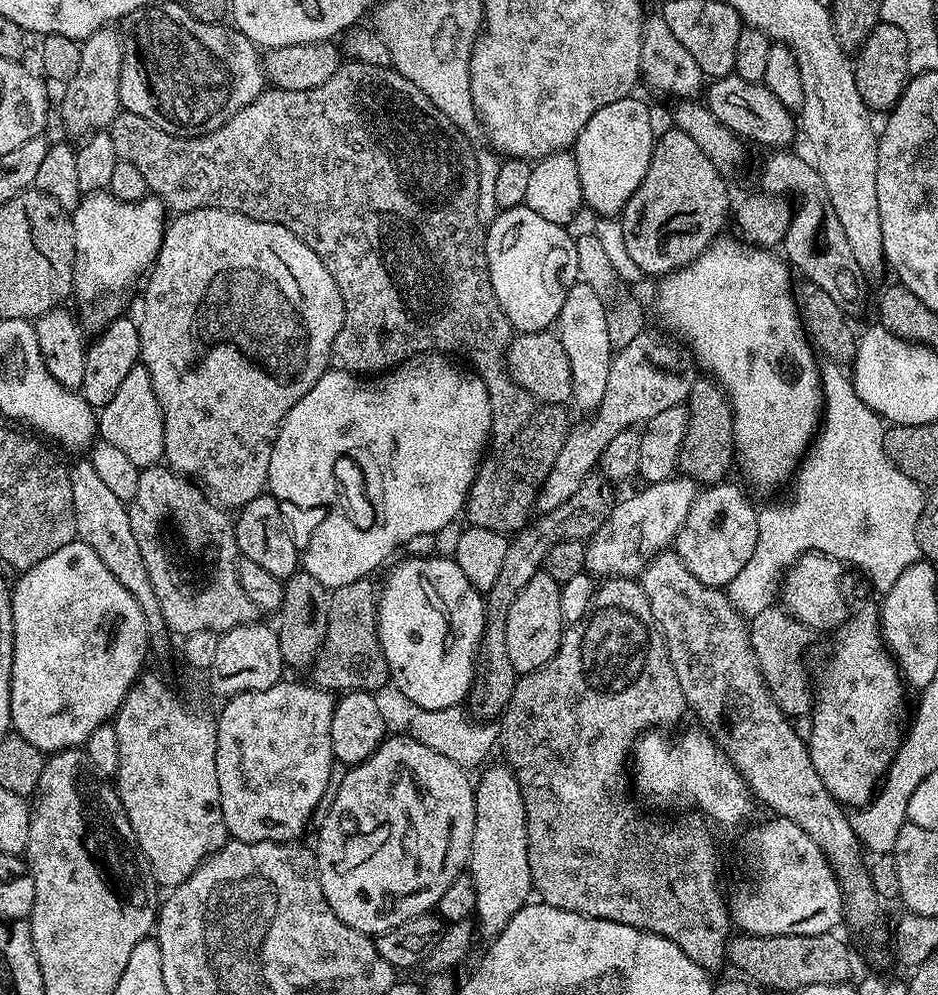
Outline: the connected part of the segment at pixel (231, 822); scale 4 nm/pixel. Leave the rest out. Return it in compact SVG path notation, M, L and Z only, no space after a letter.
M281 682L270 686L270 690L261 692L243 692L237 696L229 696L223 701L224 709L216 720L216 765L218 766L218 794L222 798L222 818L228 827L228 835L233 840L242 842L296 842L301 839L308 819L315 814L316 808L321 807L324 791L328 780L334 775L334 757L332 743L330 742L330 722L334 718L337 697L333 693L313 686L311 683L287 684Z

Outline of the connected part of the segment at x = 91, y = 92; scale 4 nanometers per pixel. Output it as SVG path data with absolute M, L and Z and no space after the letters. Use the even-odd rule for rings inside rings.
M105 26L94 34L87 36L79 45L81 58L79 59L78 70L74 78L63 85L64 101L60 104L60 116L64 119L64 128L72 136L87 137L89 134L107 129L114 118L121 112L120 106L120 75L122 74L122 54L124 45L119 31L116 32L112 26Z

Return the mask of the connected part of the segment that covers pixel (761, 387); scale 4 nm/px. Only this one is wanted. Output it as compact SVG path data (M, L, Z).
M721 234L701 252L700 257L689 262L685 268L676 272L669 272L659 281L656 288L656 312L662 321L667 322L674 330L679 330L684 337L690 338L694 344L692 356L695 363L701 369L705 368L707 375L712 377L724 389L724 395L728 397L728 404L732 407L732 447L734 460L744 471L744 476L756 488L776 488L786 480L791 481L795 477L796 469L800 467L811 443L816 438L816 433L822 423L822 409L824 407L824 392L820 389L820 364L816 360L817 353L814 345L808 339L804 330L804 322L800 318L798 301L794 295L792 284L793 273L789 265L775 251L767 248L758 248L737 240L735 235Z

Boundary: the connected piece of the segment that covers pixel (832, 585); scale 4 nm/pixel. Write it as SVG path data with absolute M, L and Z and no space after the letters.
M808 552L796 559L796 563L785 571L782 583L779 587L778 596L783 607L798 622L802 622L813 633L831 633L841 628L850 615L848 600L840 589L840 579L846 571L841 561L835 560L832 556L825 556L823 552Z

